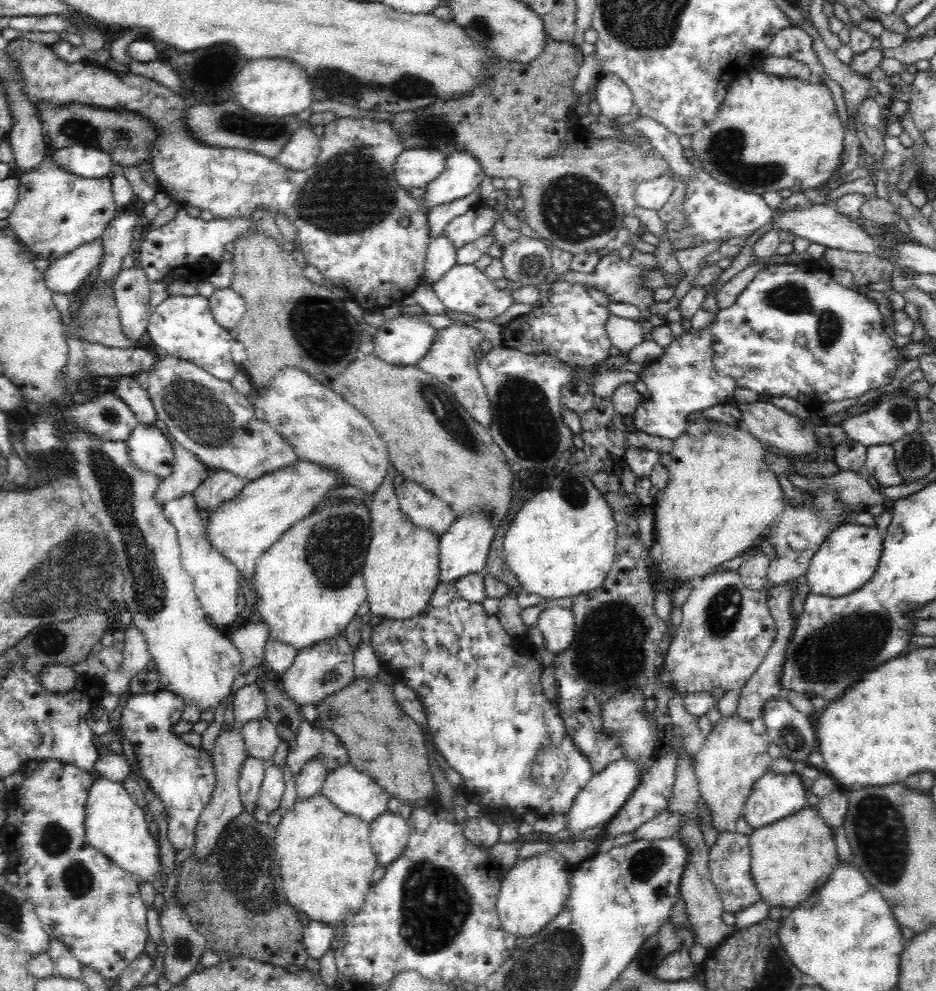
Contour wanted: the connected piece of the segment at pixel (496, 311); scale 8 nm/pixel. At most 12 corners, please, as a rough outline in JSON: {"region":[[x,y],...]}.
{"region":[[474,264],[432,287],[444,308],[492,320],[514,303]]}

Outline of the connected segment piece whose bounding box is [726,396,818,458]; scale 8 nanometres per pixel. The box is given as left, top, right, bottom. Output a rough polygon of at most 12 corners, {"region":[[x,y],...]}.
{"region":[[769,401],[726,404],[760,442],[809,458],[818,448],[813,424]]}

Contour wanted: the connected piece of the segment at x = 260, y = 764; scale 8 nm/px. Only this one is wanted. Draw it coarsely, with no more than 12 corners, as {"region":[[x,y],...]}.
{"region":[[247,756],[239,776],[243,812],[257,807],[266,762]]}

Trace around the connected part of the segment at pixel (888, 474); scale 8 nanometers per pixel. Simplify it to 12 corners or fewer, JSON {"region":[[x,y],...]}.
{"region":[[892,444],[866,448],[864,473],[882,487],[903,484]]}

